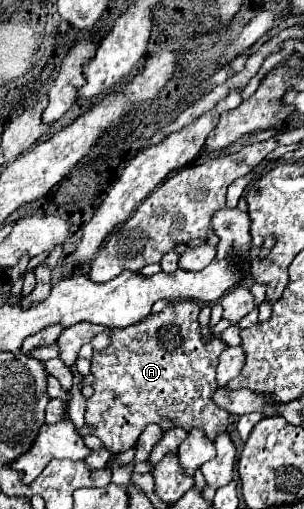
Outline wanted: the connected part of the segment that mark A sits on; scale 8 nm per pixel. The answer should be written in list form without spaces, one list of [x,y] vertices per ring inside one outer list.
[[[173,301],[173,303],[169,303],[161,313],[149,315],[147,319],[143,319],[143,321],[137,323],[137,325],[131,325],[131,327],[125,327],[125,329],[113,329],[113,333],[111,333],[111,345],[109,345],[107,349],[103,349],[103,351],[95,351],[95,353],[93,353],[93,359],[91,359],[91,375],[95,377],[95,381],[93,381],[93,385],[91,385],[91,387],[93,387],[93,395],[91,395],[91,399],[87,399],[85,423],[93,425],[93,435],[97,435],[97,437],[103,441],[103,445],[105,445],[107,451],[119,453],[119,451],[131,449],[131,447],[137,443],[139,435],[145,431],[145,427],[147,427],[149,423],[157,423],[163,431],[173,429],[173,427],[183,427],[185,431],[191,431],[191,429],[199,427],[199,429],[205,431],[205,437],[207,437],[209,441],[215,441],[215,437],[227,429],[227,425],[229,425],[229,413],[223,411],[223,409],[219,409],[219,407],[211,401],[211,393],[219,387],[217,381],[215,381],[217,359],[219,359],[219,355],[221,355],[229,345],[223,343],[221,339],[211,339],[209,343],[201,343],[201,339],[199,339],[201,327],[199,327],[199,321],[197,321],[199,311],[201,311],[201,305],[195,303],[195,301]]]

